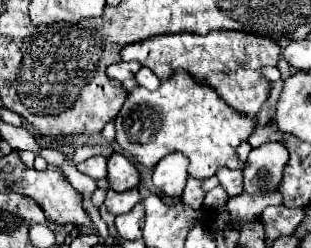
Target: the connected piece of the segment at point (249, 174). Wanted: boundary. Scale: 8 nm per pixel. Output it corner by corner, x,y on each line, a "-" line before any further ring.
265,143
253,149
243,169
245,191
247,193
277,191
287,161
289,153
281,143

